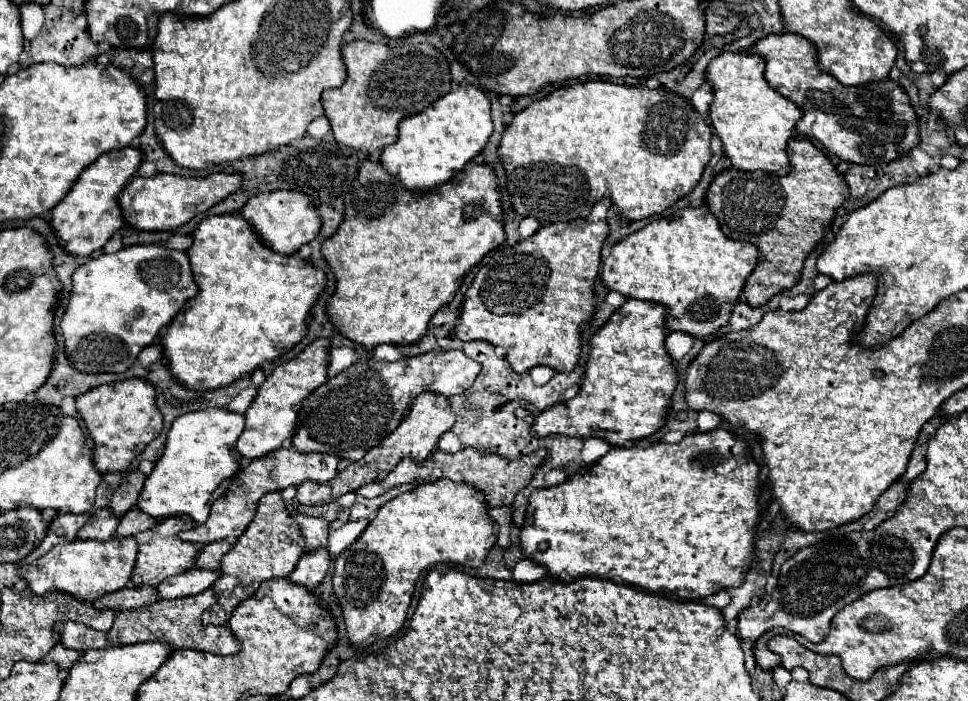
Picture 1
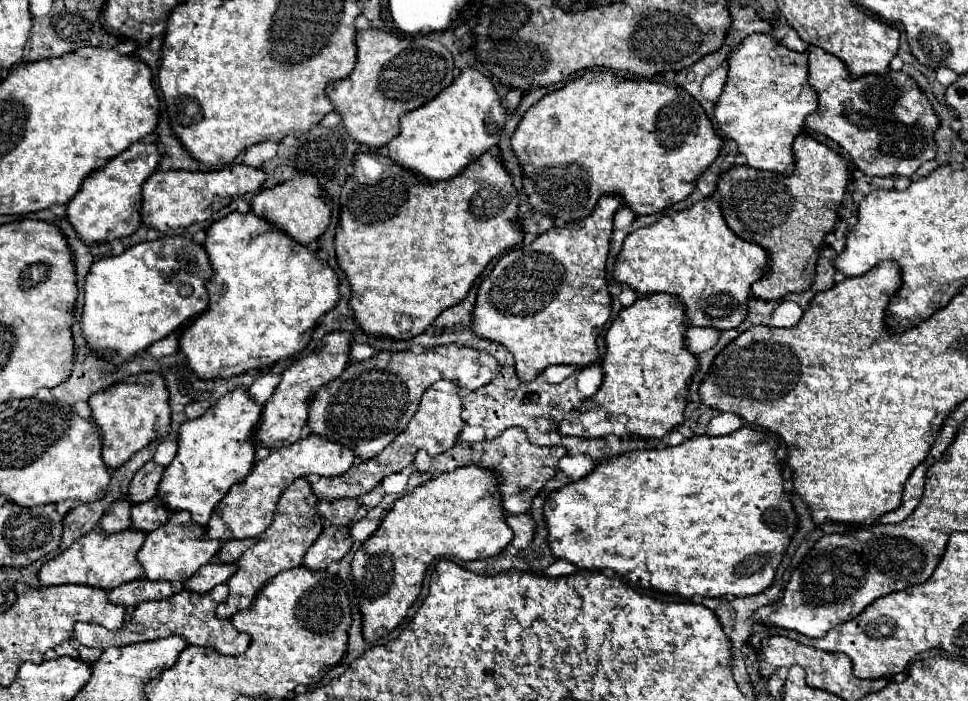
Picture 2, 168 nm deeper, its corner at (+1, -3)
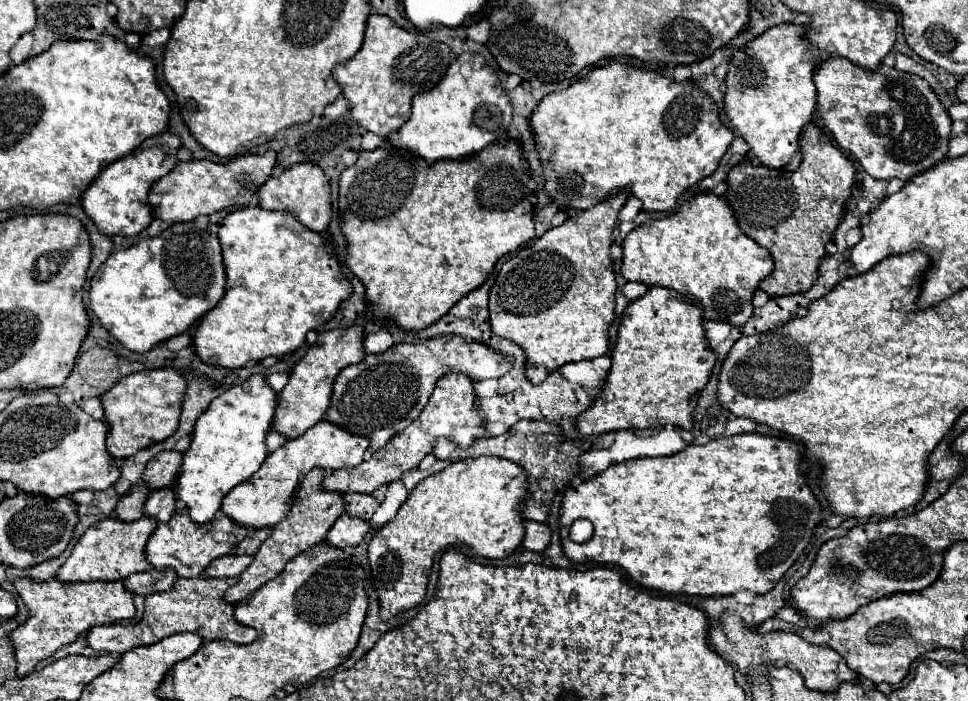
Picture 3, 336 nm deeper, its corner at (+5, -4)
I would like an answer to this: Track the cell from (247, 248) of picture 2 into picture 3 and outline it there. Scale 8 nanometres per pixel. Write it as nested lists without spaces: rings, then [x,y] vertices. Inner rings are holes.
[[[260,205],[244,207],[224,217],[218,237],[228,275],[226,295],[218,307],[204,315],[204,321],[200,321],[194,333],[194,349],[208,365],[238,369],[250,359],[262,361],[268,355],[290,355],[304,345],[308,331],[330,321],[340,303],[352,295],[352,283],[344,277],[334,251],[330,253],[330,247],[326,245],[326,239],[320,233],[304,227],[290,213],[266,211]]]

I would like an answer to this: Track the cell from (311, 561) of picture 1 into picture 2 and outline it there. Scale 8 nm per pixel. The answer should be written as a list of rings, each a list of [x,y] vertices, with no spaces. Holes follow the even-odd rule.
[[[326,526],[318,540],[308,548],[302,564],[308,570],[326,570],[332,562],[346,556],[350,546],[352,540],[348,536],[348,526]]]

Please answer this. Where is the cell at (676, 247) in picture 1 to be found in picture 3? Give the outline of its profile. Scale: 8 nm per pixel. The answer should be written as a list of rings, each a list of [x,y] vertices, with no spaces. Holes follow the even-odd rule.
[[[710,191],[698,193],[664,219],[646,221],[624,239],[624,279],[674,289],[688,301],[700,303],[708,321],[744,325],[754,311],[754,291],[772,271],[774,259],[770,251],[742,233],[732,207]]]

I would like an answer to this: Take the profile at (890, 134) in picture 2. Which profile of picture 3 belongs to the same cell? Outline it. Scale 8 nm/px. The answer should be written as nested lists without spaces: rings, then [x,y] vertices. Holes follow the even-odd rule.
[[[844,57],[826,59],[814,73],[814,83],[820,93],[818,97],[818,117],[824,121],[826,129],[834,135],[836,143],[854,155],[864,171],[874,179],[892,179],[898,177],[902,181],[912,179],[914,175],[934,167],[948,153],[952,119],[948,111],[942,107],[934,89],[918,75],[902,73],[898,69],[886,67],[884,63],[878,69],[864,69],[860,65],[850,63]]]

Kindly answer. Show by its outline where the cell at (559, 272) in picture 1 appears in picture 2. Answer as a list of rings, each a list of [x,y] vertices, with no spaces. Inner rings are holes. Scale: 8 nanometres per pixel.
[[[602,196],[594,212],[582,222],[554,226],[532,244],[504,254],[488,276],[482,278],[474,304],[474,334],[506,346],[514,356],[516,376],[522,382],[534,380],[550,364],[584,368],[598,358],[596,338],[610,318],[610,294],[606,288],[606,256],[610,248],[612,218],[622,206],[618,196]]]

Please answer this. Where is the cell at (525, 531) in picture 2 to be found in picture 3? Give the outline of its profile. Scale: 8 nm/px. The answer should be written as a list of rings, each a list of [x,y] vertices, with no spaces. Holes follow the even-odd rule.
[[[526,521],[526,537],[524,537],[524,547],[536,553],[542,553],[550,545],[552,531],[546,523],[536,523],[536,521]]]

